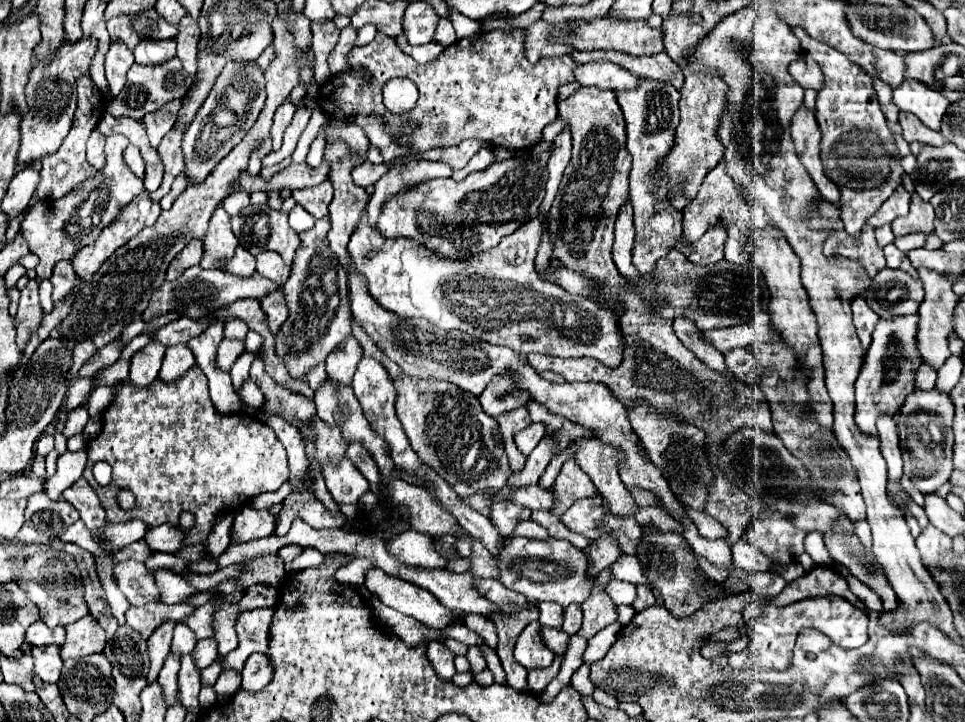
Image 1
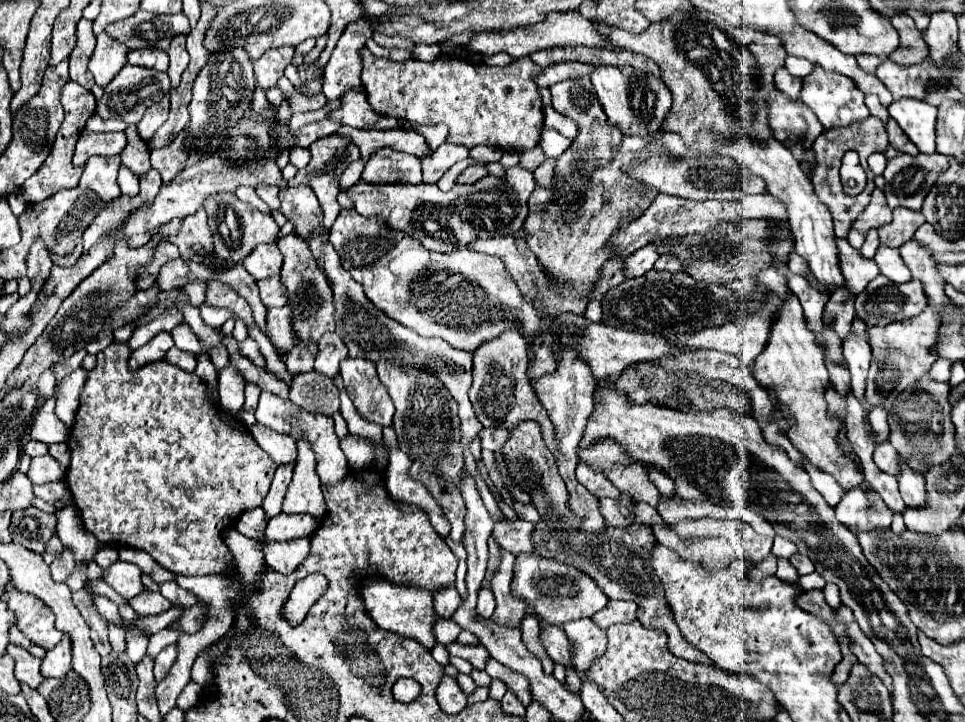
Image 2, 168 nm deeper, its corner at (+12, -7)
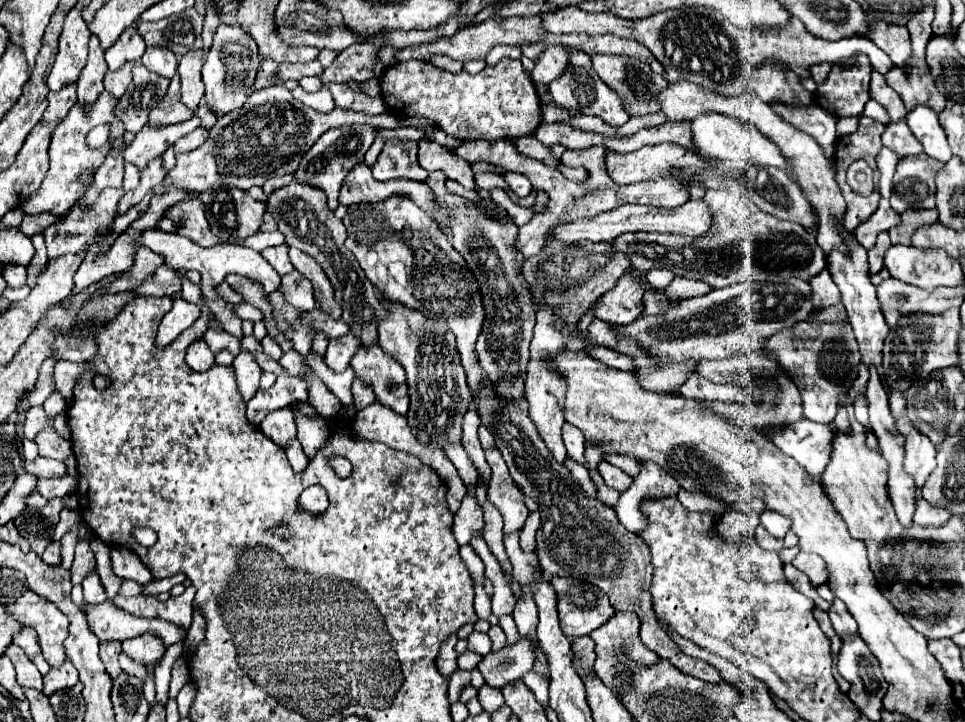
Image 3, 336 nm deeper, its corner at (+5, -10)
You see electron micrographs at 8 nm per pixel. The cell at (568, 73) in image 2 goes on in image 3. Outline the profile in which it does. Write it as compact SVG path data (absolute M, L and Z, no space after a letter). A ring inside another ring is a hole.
M546 46L534 60L532 78L534 82L550 84L562 74L562 70L566 70L566 50L562 46Z

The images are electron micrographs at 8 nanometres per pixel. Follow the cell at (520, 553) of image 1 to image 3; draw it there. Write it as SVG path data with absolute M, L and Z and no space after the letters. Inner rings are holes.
M552 578L550 582L558 594L560 628L568 638L588 636L616 612L606 594L590 582L576 578Z

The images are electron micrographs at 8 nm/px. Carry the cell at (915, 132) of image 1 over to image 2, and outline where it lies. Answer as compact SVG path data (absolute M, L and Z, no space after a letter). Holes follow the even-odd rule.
M889 119L889 123L887 123L887 133L889 133L889 143L891 143L891 147L895 147L897 151L909 153L909 155L917 155L917 153L919 153L919 149L907 139L907 135L903 135L901 127L899 127L893 119Z

